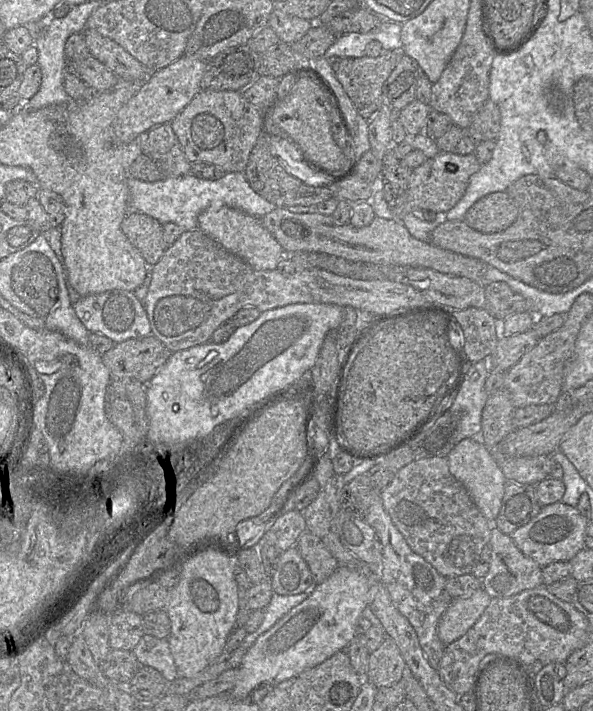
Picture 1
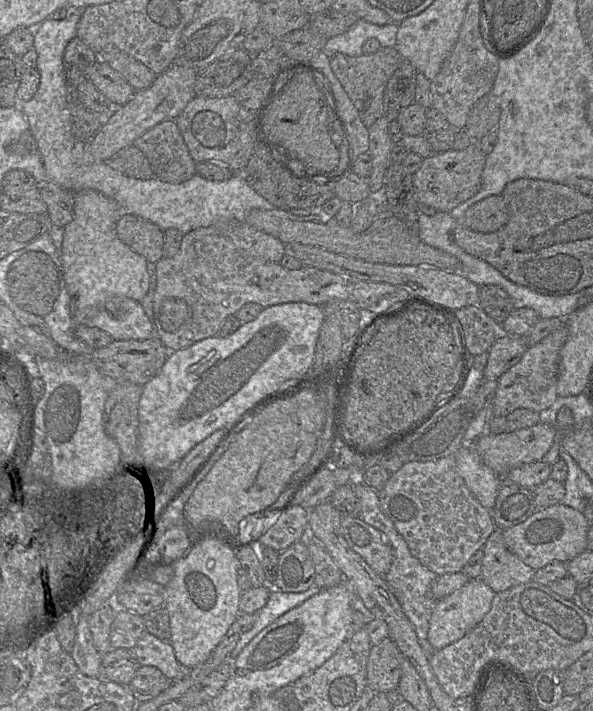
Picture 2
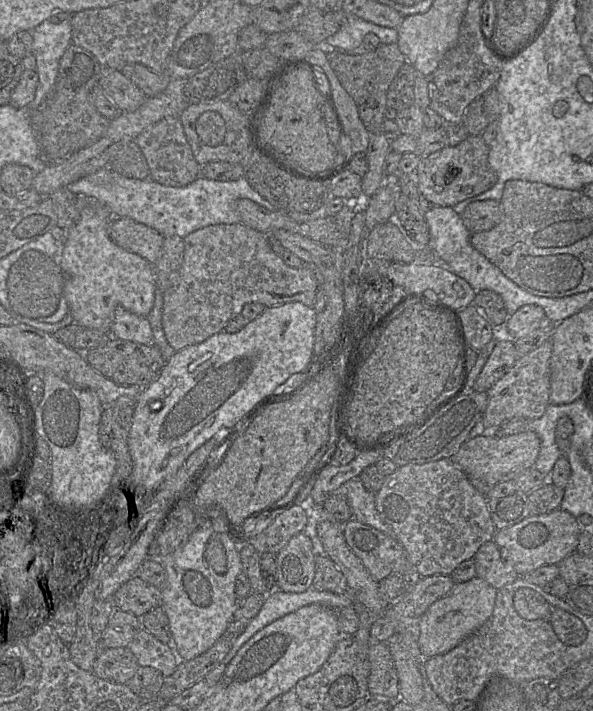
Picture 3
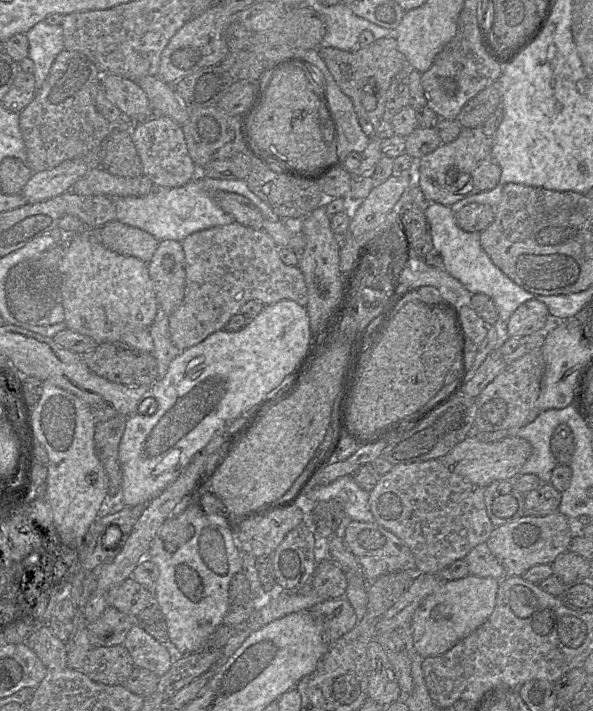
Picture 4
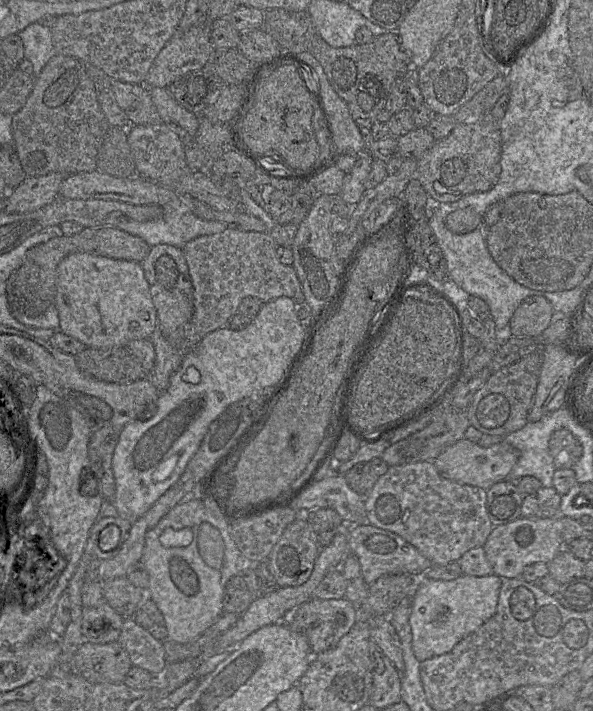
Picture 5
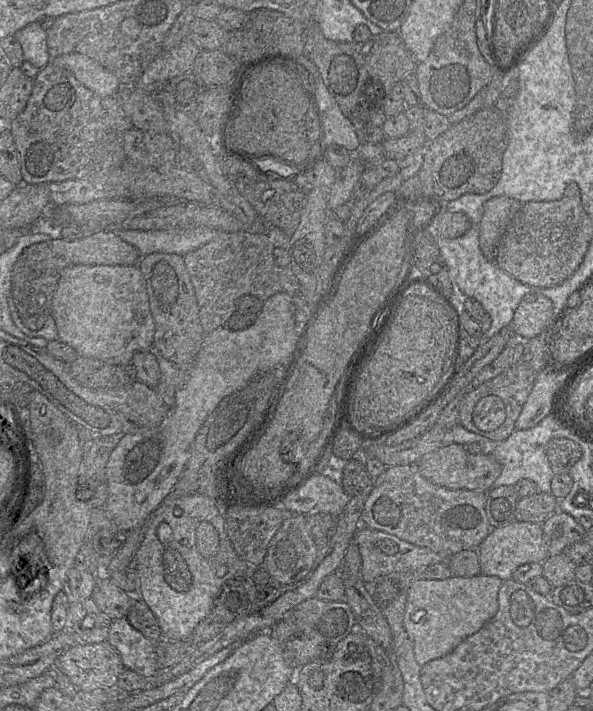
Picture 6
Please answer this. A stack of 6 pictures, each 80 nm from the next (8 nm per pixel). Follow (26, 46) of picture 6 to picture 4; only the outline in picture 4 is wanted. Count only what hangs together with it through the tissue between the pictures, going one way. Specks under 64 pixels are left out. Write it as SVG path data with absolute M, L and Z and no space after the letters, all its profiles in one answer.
M38 22L26 33L29 43L28 57L34 62L36 92L46 80L55 58L64 50L61 25Z

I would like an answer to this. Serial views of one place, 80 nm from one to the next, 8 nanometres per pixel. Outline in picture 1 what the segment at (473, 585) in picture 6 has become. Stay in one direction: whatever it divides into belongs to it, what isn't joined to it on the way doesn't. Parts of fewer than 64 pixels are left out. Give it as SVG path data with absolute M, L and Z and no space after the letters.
M483 587L471 595L454 598L441 616L437 625L437 635L444 645L463 636L480 618L491 601Z

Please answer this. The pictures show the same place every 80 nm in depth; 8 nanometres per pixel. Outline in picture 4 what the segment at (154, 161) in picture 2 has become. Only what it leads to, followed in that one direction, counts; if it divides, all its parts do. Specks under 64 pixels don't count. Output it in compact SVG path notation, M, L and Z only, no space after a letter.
M153 115L149 119L133 123L131 136L142 163L143 175L150 179L155 187L181 187L200 173L200 170L196 167L188 153L182 126L178 125L171 118Z

